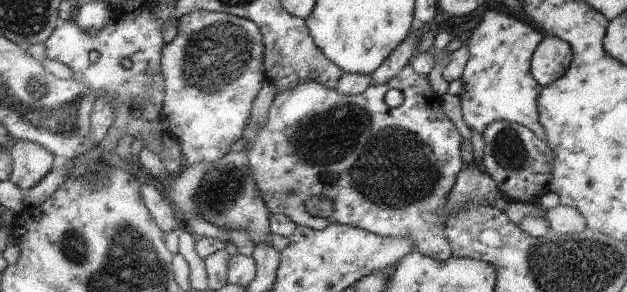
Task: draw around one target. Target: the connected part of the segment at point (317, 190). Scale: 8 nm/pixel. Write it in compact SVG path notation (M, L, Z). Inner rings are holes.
M411 62L390 81L370 84L360 95L347 96L316 82L279 94L268 110L265 126L251 142L248 151L259 196L270 213L285 215L297 226L323 230L332 224L344 224L383 238L409 234L415 244L414 251L439 262L450 259L450 244L444 229L437 228L437 224L458 174L464 169L465 158L461 151L463 137L454 122L446 117L442 102L430 86L428 76L414 71ZM390 89L398 89L404 95L400 106L392 108L384 102L384 96ZM312 197L332 201L329 218L314 217L308 213L305 205Z

